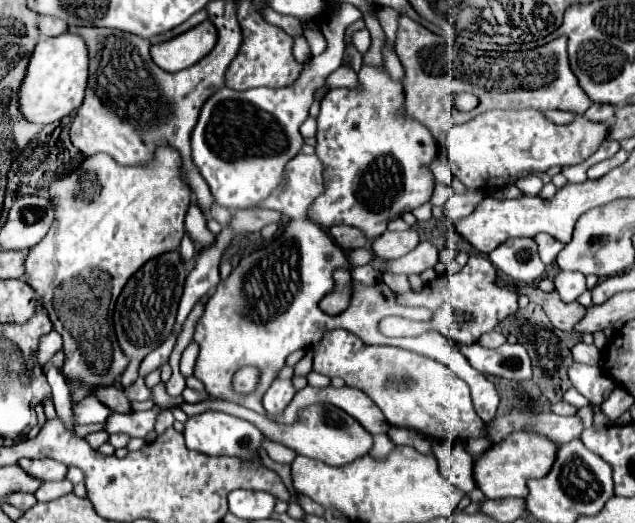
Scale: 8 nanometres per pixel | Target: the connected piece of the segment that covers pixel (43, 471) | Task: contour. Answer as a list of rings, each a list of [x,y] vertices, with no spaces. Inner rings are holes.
[[[20,459],[18,465],[42,481],[64,481],[68,467],[54,459]]]

